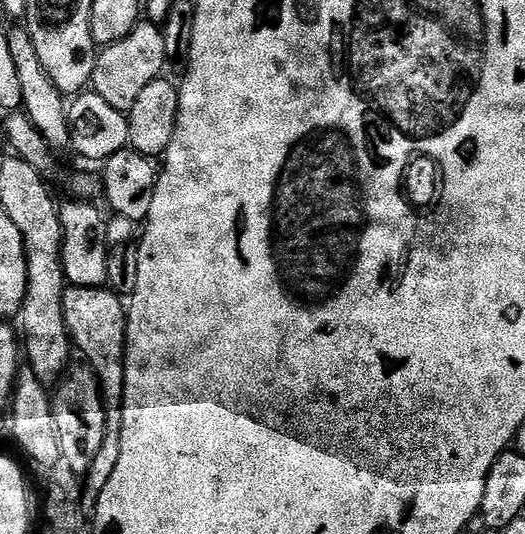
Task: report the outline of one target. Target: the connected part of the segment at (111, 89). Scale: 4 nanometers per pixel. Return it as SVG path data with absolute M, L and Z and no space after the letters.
M140 22L128 34L128 38L120 38L120 42L105 45L98 53L98 61L94 67L92 91L100 94L108 106L116 106L116 110L129 113L136 106L136 98L144 91L148 82L159 79L168 65L165 52L165 40L162 28L157 24Z

